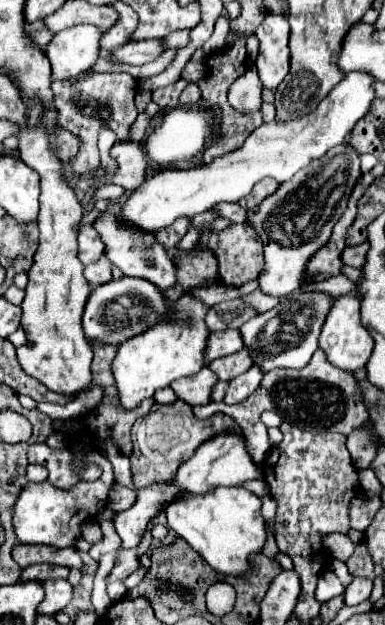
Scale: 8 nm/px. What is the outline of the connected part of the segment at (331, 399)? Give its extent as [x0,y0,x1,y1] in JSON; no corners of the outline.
[193,348,369,464]

